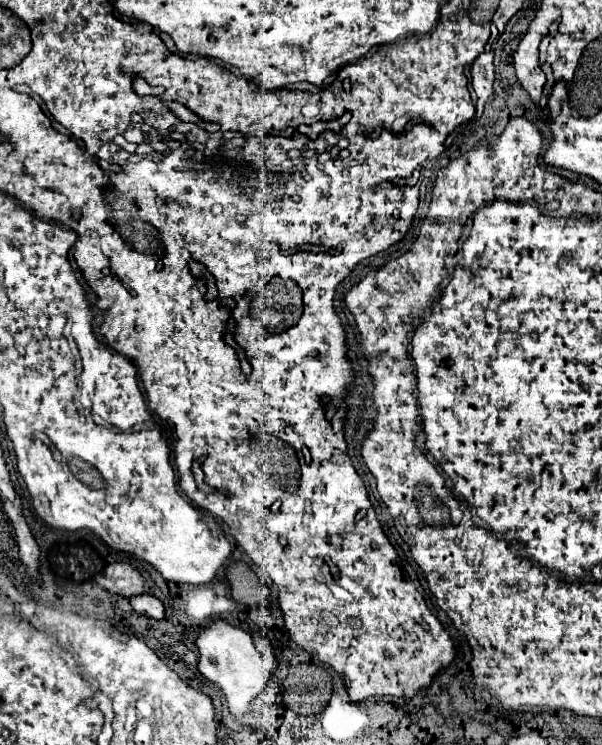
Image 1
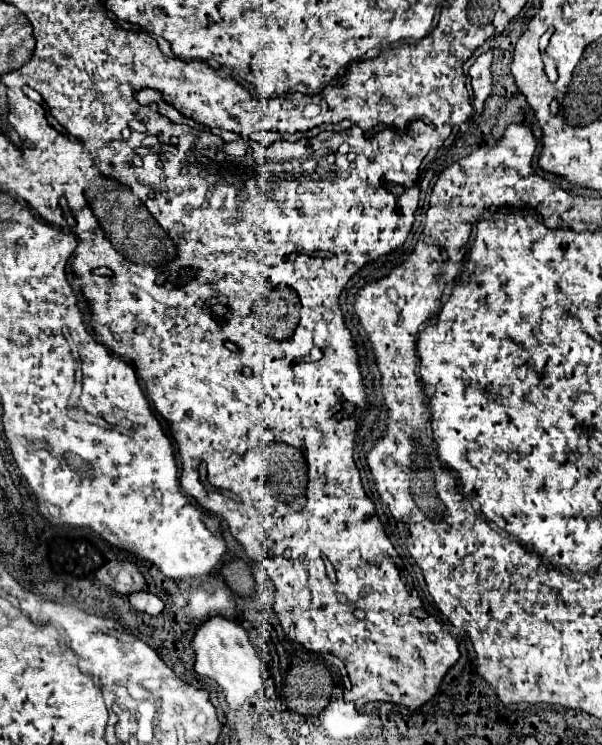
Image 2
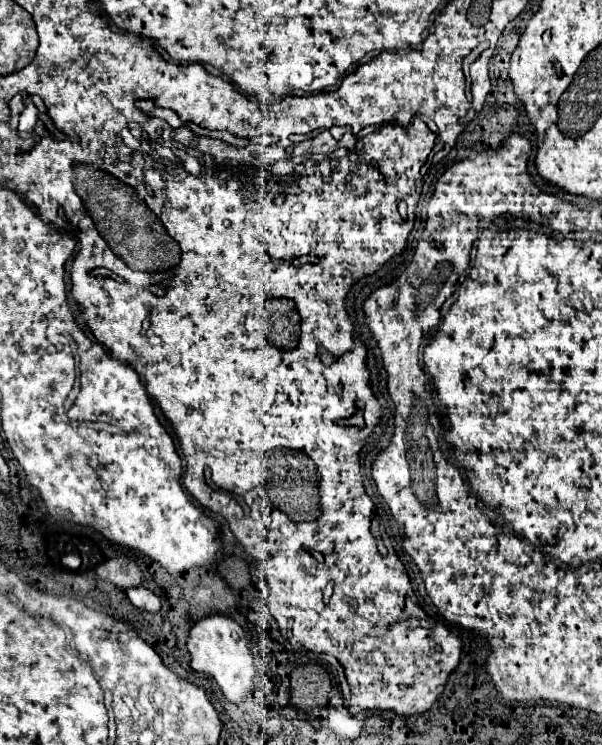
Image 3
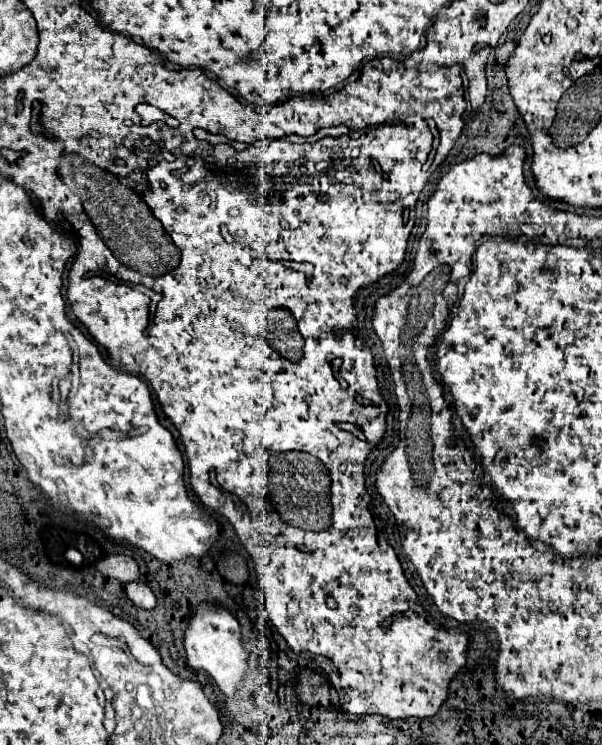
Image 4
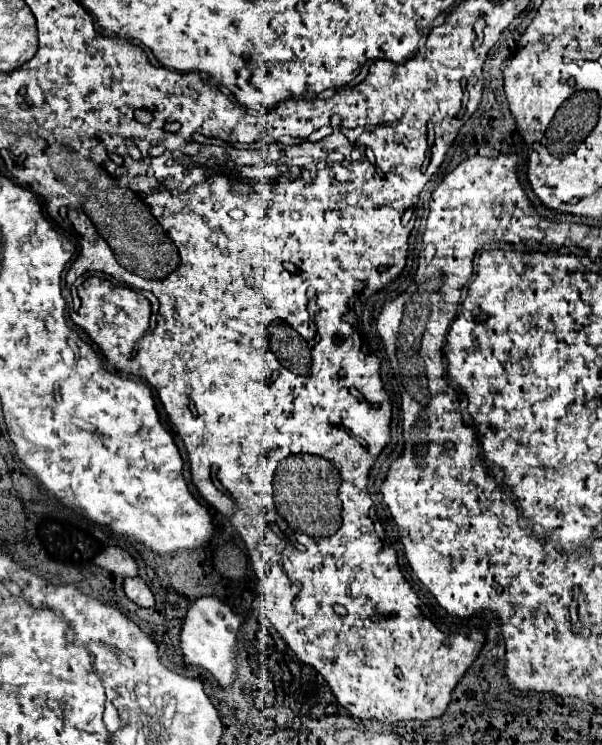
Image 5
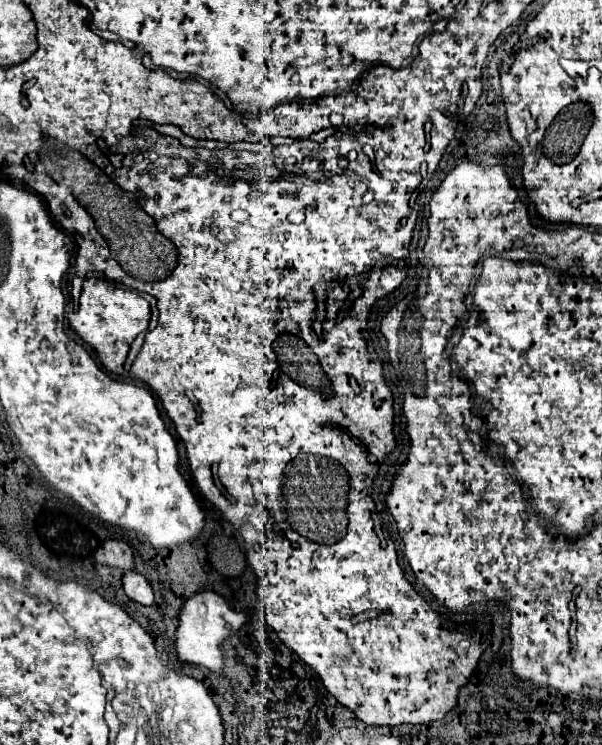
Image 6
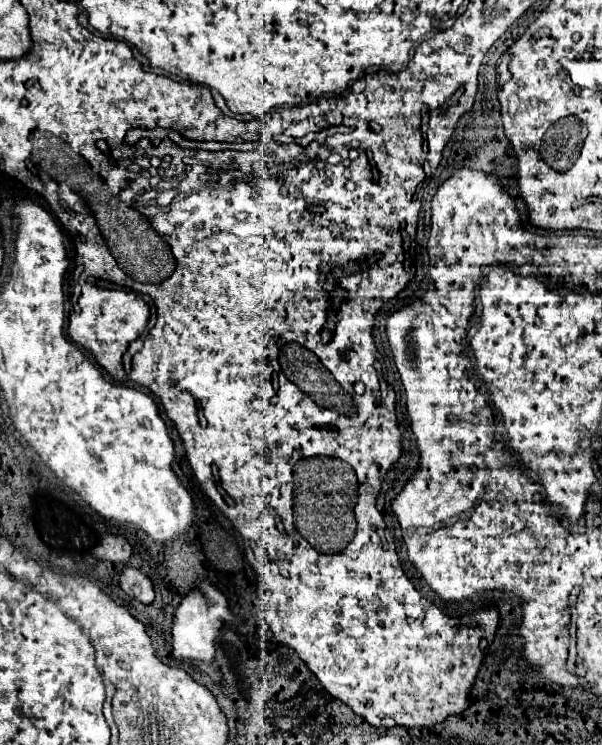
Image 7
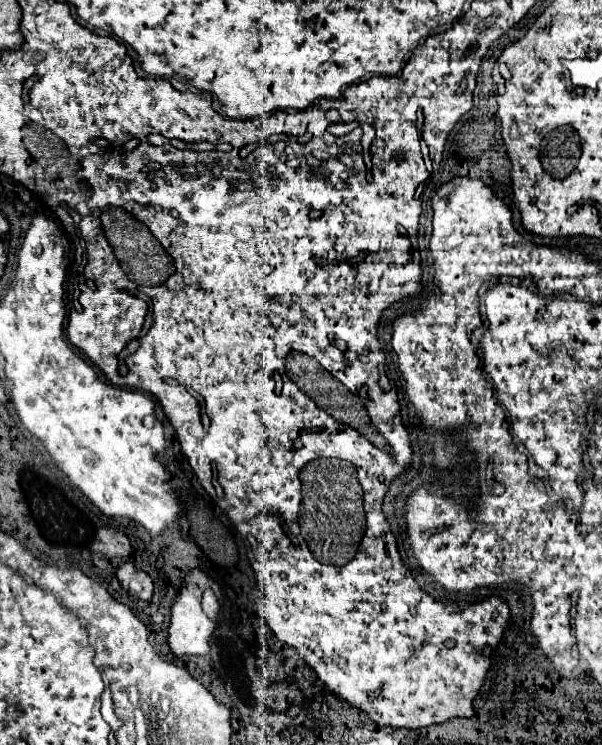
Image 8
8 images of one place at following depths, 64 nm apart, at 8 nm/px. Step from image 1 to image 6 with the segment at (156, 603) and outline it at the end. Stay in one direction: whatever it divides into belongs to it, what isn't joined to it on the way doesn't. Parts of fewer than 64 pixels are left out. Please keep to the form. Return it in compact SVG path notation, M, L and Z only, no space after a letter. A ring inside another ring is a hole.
M126 572L122 578L124 584L124 592L128 598L132 598L134 602L142 604L142 606L150 606L154 602L154 594L150 584L146 582L146 578L138 572Z

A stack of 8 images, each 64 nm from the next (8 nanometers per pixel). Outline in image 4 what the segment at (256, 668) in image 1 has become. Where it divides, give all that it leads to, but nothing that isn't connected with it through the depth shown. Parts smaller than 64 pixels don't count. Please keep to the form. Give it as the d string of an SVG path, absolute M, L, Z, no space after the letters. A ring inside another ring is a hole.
M202 604L196 614L192 616L186 636L184 636L184 648L188 656L188 664L196 670L206 670L218 684L218 688L232 698L236 690L242 686L244 676L248 674L248 654L242 646L242 634L238 620L224 608L214 604Z

